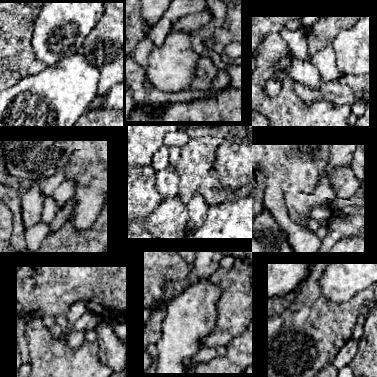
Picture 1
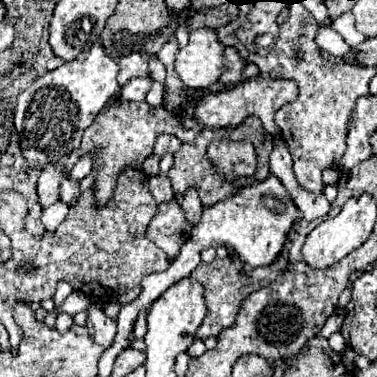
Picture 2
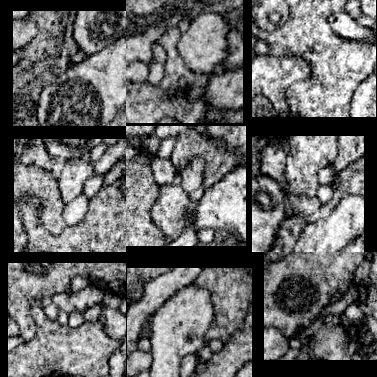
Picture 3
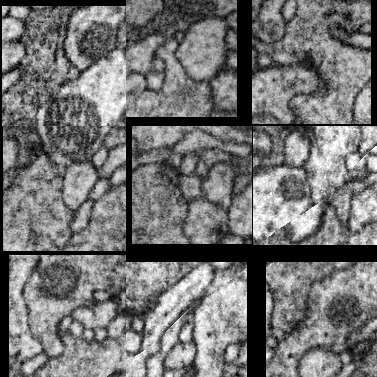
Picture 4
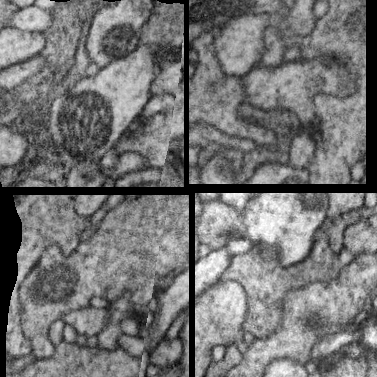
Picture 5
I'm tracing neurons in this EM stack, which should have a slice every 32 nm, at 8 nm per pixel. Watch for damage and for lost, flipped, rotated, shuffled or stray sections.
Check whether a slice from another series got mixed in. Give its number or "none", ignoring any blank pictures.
none

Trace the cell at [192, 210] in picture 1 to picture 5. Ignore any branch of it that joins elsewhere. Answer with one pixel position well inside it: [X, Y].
[221, 173]

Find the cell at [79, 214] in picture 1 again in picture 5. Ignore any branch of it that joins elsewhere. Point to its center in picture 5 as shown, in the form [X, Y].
[211, 97]

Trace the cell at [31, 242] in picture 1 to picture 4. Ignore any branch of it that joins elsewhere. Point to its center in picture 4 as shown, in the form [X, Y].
[81, 219]

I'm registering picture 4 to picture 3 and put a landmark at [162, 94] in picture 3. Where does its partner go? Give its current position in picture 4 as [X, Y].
[162, 104]

